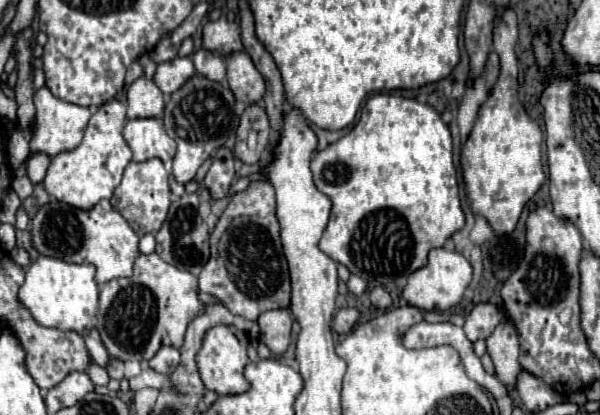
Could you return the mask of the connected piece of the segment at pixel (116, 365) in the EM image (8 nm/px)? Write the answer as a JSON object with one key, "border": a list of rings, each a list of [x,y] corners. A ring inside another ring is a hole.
{"border":[[[109,358],[105,370],[109,372],[109,378],[115,378],[115,380],[123,380],[123,362],[121,360],[115,360],[115,358]]]}

